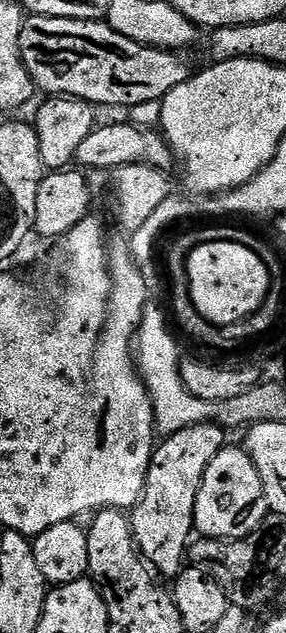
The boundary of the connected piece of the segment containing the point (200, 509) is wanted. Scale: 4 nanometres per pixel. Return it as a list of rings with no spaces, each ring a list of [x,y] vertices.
[[[224,448],[215,457],[213,464],[209,464],[209,468],[205,472],[205,480],[201,484],[201,492],[197,492],[195,530],[205,538],[222,538],[224,540],[245,538],[248,534],[252,534],[269,514],[268,504],[263,498],[263,481],[253,460],[248,456],[246,449],[231,449]]]

